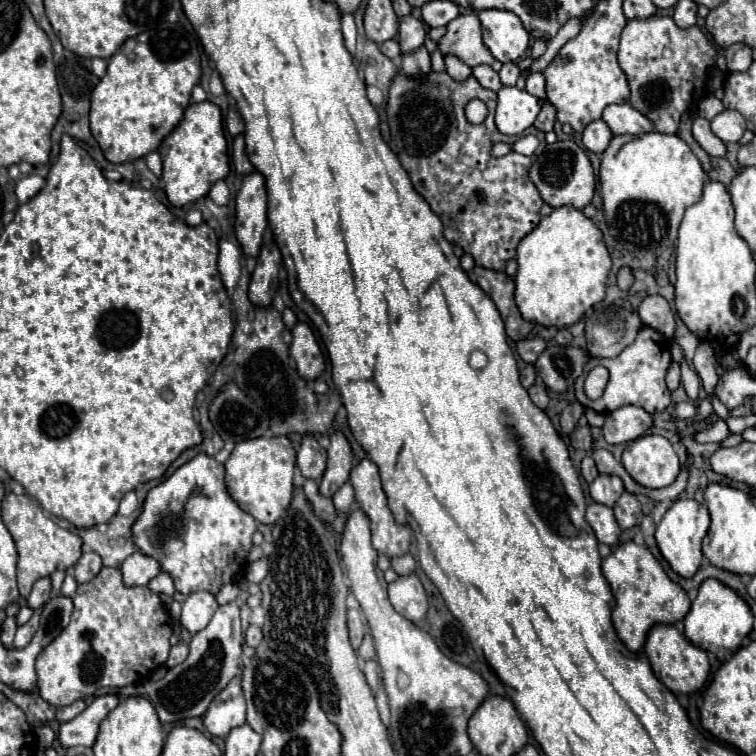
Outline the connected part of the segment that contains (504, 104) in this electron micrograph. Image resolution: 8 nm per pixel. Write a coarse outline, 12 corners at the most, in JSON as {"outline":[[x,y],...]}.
{"outline":[[518,87],[498,91],[496,127],[520,135],[532,127],[538,99]]}

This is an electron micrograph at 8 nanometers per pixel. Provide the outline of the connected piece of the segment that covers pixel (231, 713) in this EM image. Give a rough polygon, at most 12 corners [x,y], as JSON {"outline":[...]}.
{"outline":[[240,677],[212,701],[202,719],[210,735],[226,737],[246,723]]}

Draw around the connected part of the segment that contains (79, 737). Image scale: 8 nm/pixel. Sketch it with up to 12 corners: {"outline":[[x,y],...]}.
{"outline":[[116,695],[96,697],[60,727],[64,747],[92,747],[100,721],[118,705]]}

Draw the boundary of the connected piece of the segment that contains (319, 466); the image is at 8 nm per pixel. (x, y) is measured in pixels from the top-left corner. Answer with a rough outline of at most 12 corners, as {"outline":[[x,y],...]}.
{"outline":[[306,435],[298,459],[306,479],[320,481],[326,469],[326,451]]}

